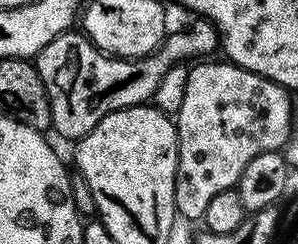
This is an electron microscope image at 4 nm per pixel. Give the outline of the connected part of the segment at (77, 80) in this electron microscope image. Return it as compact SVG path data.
M197 21L194 27L189 27L186 31L170 30L150 55L144 55L138 59L118 59L116 55L107 55L80 30L70 29L55 37L35 58L37 72L47 89L47 97L51 105L52 130L58 131L63 138L70 139L70 141L81 139L87 133L91 133L91 129L95 129L95 125L99 125L99 121L103 121L103 117L107 117L119 109L148 104L152 100L149 98L160 89L161 82L168 77L169 70L176 63L181 63L184 59L197 61L202 57L212 56L209 54L213 50L216 52L218 47L217 28L208 21Z

